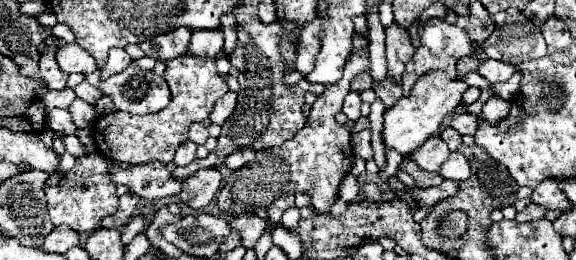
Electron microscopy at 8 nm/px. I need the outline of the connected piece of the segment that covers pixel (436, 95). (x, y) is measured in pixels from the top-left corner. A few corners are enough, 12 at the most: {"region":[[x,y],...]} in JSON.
{"region":[[423,74],[385,112],[385,146],[411,154],[469,86]]}

